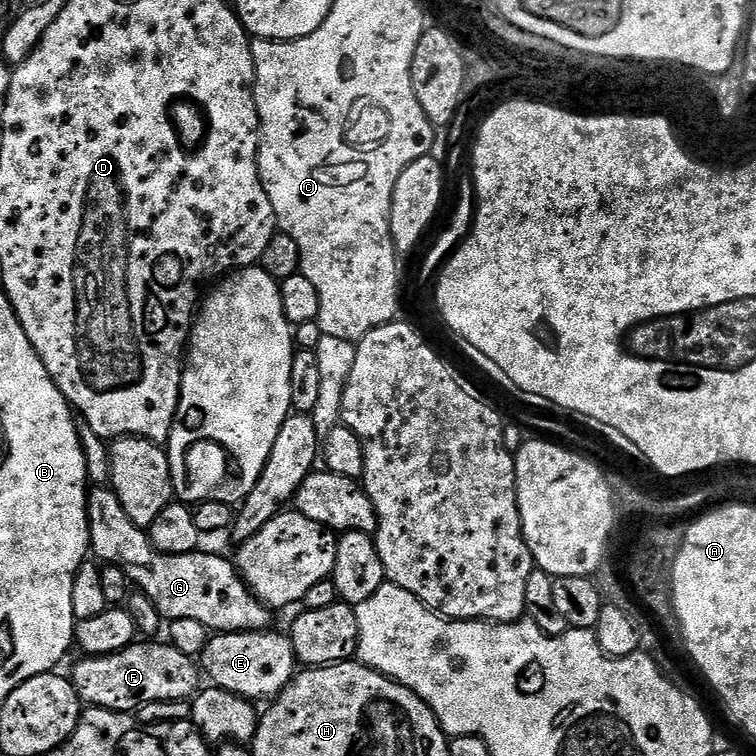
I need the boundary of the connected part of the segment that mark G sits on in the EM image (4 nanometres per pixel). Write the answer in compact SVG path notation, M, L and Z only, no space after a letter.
M93 487L88 494L88 525L90 526L90 552L105 565L123 568L129 581L154 602L158 614L168 622L178 618L194 618L213 633L262 632L269 627L273 613L263 604L240 576L231 559L211 556L205 550L165 556L152 545L148 533L134 526L122 510L122 502L111 487Z

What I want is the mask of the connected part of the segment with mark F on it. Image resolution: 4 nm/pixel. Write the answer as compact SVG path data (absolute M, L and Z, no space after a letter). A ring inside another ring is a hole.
M137 642L114 654L80 658L70 671L70 679L81 701L94 708L132 714L159 700L170 702L195 696L202 684L199 663L170 642L156 643L160 642Z

